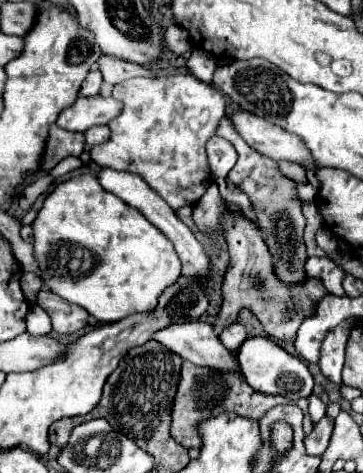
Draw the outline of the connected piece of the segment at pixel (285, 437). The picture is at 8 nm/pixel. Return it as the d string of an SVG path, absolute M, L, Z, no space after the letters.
M287 423L273 425L273 447L281 453L287 451L287 447L291 447L291 427Z

